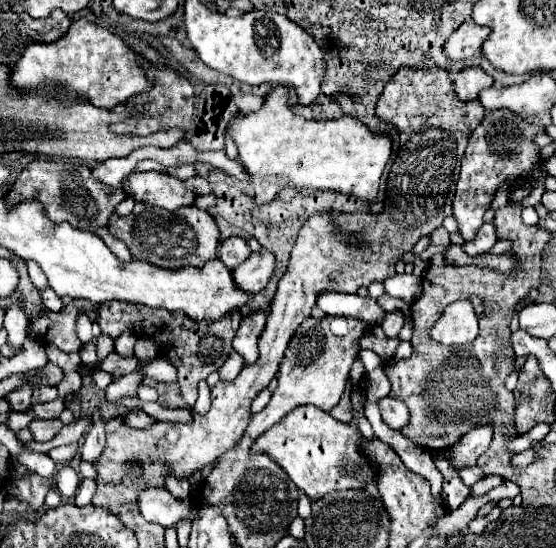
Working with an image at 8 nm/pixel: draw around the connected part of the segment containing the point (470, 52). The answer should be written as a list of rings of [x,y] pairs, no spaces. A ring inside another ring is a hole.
[[[463,22],[445,42],[445,54],[451,60],[467,60],[481,54],[481,46],[485,38],[491,34],[487,26],[479,26],[475,22]]]

